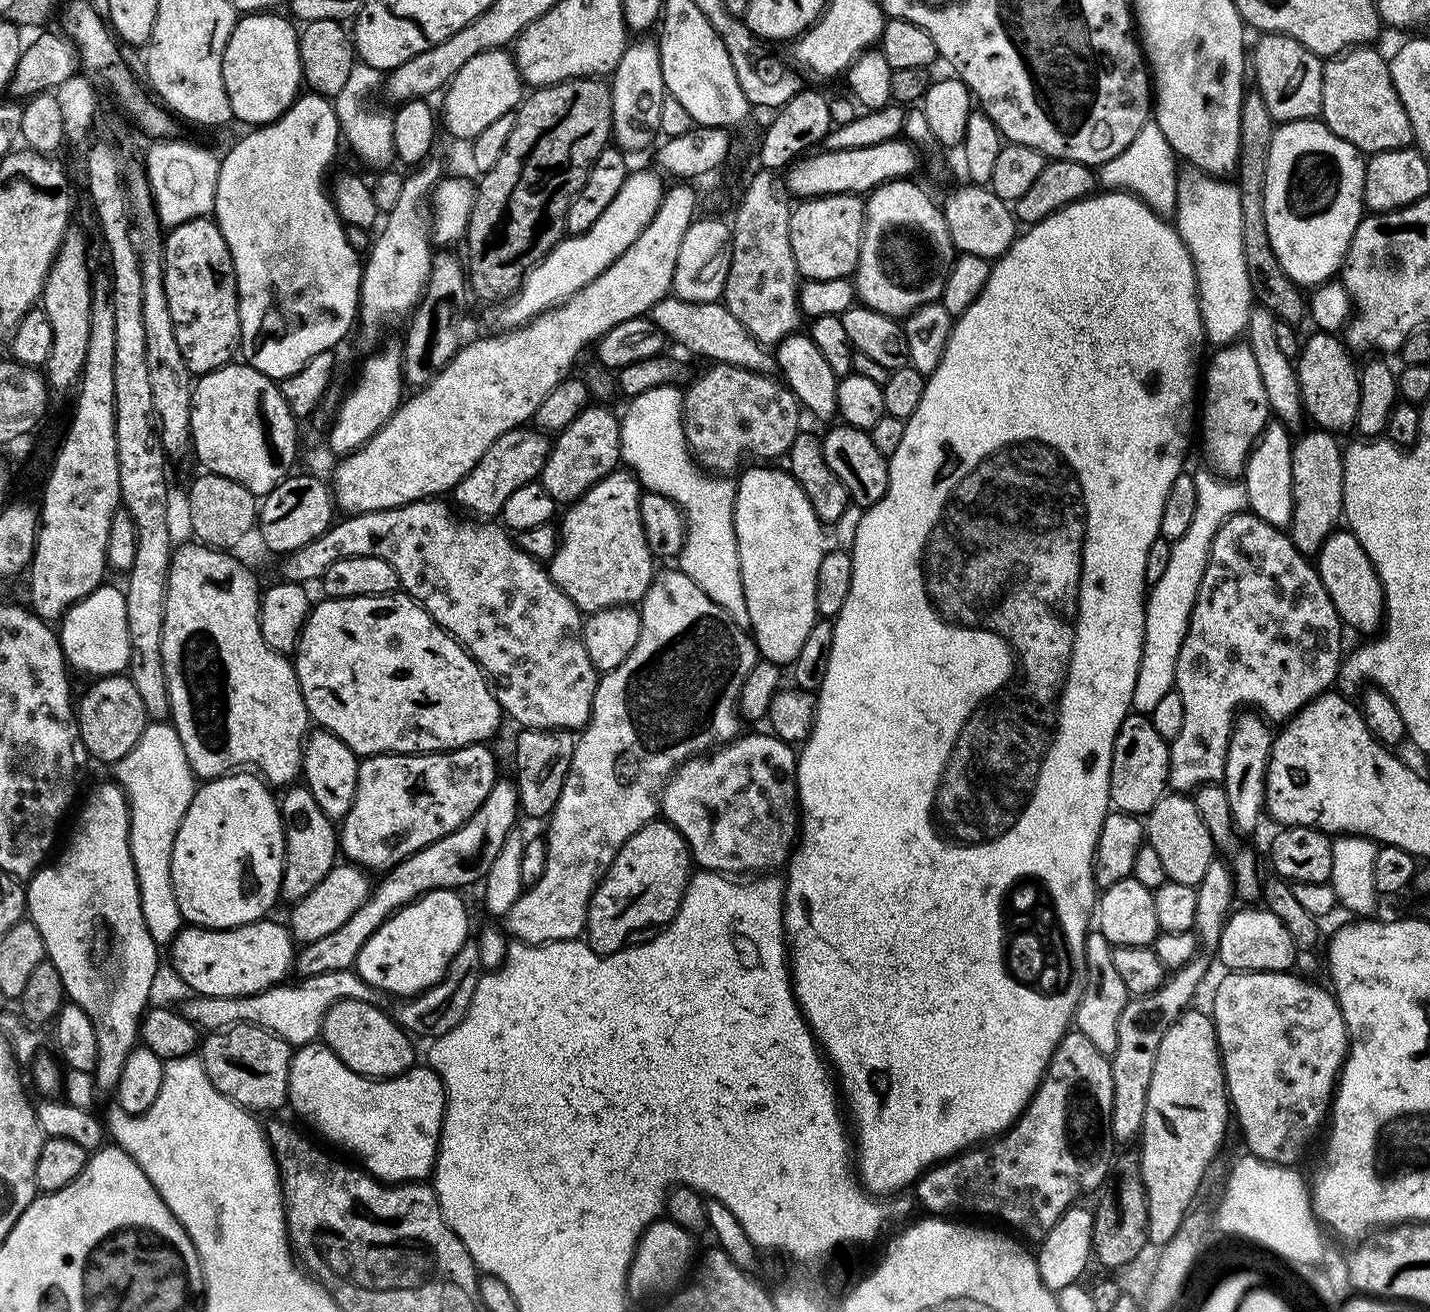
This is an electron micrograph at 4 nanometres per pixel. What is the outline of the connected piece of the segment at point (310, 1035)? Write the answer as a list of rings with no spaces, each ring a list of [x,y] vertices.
[[[352,968],[330,970],[326,974],[305,976],[293,982],[281,982],[258,994],[245,996],[198,996],[193,995],[182,1005],[182,1011],[193,1024],[204,1030],[230,1028],[233,1024],[253,1024],[274,1033],[293,1049],[303,1048],[320,1036],[322,1022],[332,1006],[343,1000],[361,1000],[376,1004],[378,993]]]

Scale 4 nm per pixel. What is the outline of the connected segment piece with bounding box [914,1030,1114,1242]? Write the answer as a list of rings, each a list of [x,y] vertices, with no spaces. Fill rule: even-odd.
[[[1069,1030],[1058,1042],[1048,1069],[1032,1094],[1031,1104],[1013,1122],[1011,1128],[999,1138],[975,1145],[943,1164],[929,1168],[914,1185],[916,1200],[928,1211],[925,1213],[936,1218],[956,1214],[959,1208],[964,1212],[997,1216],[1002,1223],[1017,1228],[1021,1237],[1029,1236],[1034,1242],[1040,1242],[1060,1216],[1081,1199],[1079,1196],[1083,1192],[1092,1192],[1096,1187],[1099,1189],[1109,1179],[1114,1163],[1113,1106],[1111,1059],[1105,1052],[1098,1050],[1098,1046],[1094,1046],[1086,1034]]]

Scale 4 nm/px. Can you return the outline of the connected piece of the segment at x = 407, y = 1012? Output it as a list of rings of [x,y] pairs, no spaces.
[[[474,942],[466,943],[458,954],[450,962],[446,974],[434,986],[430,986],[424,992],[419,992],[416,996],[409,996],[401,999],[400,1004],[394,1011],[394,1019],[405,1032],[413,1037],[428,1036],[435,1038],[454,1030],[458,1022],[470,1010],[470,998],[474,998],[474,990],[478,990],[478,982],[482,975],[480,959],[478,958],[478,946]]]

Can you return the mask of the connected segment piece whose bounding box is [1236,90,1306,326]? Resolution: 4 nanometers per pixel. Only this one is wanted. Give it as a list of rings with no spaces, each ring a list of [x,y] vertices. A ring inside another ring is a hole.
[[[1258,90],[1247,91],[1244,95],[1243,109],[1240,111],[1240,154],[1237,160],[1236,185],[1239,202],[1242,204],[1243,253],[1246,255],[1247,273],[1250,274],[1253,295],[1257,303],[1268,308],[1283,322],[1297,325],[1306,310],[1297,285],[1280,270],[1280,264],[1270,246],[1266,233],[1264,184],[1266,166],[1269,160],[1270,142],[1276,129],[1275,121]]]

